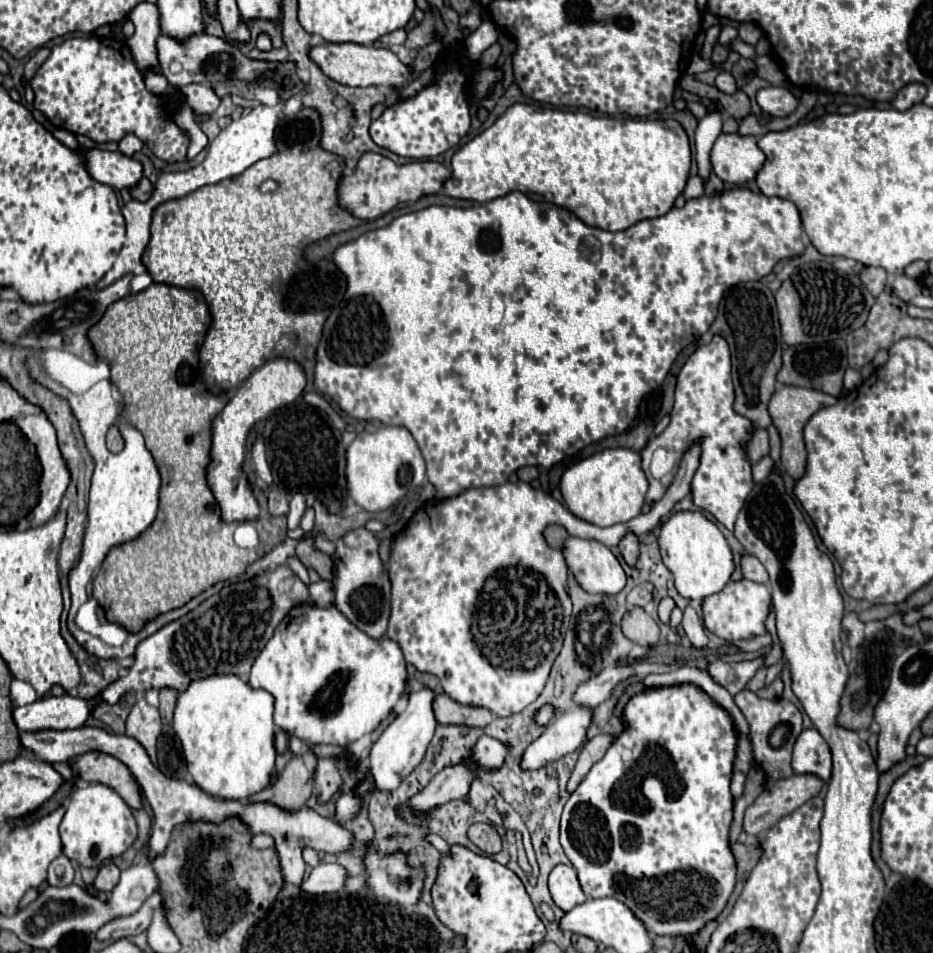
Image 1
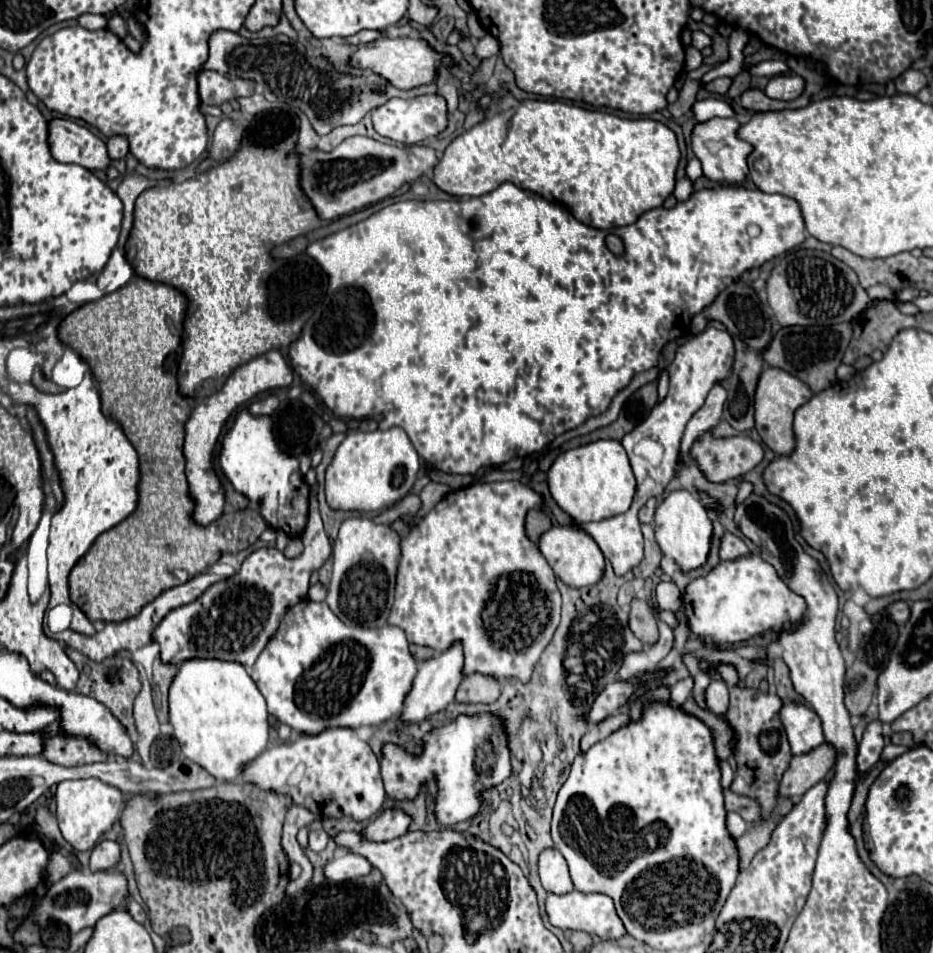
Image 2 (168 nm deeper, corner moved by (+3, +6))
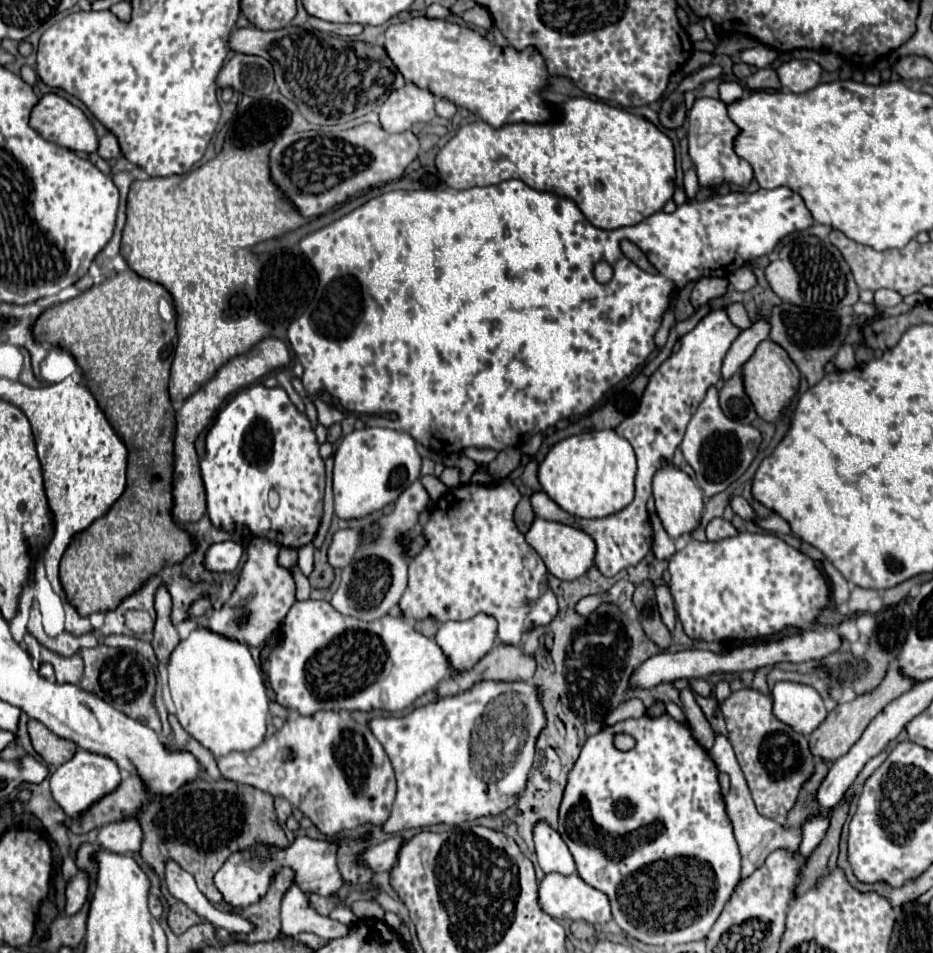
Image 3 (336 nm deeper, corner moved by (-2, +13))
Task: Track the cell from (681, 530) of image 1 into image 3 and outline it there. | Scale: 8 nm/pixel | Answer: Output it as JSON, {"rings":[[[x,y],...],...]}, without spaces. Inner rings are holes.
{"rings":[[[664,464],[664,468],[658,470],[652,480],[652,492],[656,500],[658,518],[670,538],[690,534],[700,526],[702,510],[704,510],[704,496],[702,496],[702,490],[694,484],[694,480],[684,470],[676,468],[674,464]]]}

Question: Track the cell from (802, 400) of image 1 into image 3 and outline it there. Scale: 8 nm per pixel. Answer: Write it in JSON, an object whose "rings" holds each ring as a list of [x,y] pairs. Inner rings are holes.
{"rings":[[[764,340],[756,348],[754,356],[744,364],[742,374],[744,374],[746,394],[750,396],[756,408],[756,414],[766,422],[776,422],[782,416],[782,410],[790,406],[792,398],[798,394],[798,388],[800,388],[800,372],[796,364],[772,340]]]}

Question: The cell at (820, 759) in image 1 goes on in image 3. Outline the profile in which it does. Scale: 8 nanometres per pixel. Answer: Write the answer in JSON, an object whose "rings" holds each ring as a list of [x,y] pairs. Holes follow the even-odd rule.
{"rings":[[[776,682],[772,698],[774,716],[802,736],[810,736],[826,720],[824,700],[810,686],[798,682]]]}

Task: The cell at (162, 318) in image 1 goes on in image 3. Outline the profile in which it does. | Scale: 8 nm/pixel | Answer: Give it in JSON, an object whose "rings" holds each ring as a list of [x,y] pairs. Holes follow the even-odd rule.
{"rings":[[[124,270],[114,278],[104,280],[98,286],[82,292],[80,296],[48,308],[36,322],[34,334],[36,342],[50,342],[54,346],[66,348],[78,362],[88,378],[88,388],[104,410],[106,418],[120,434],[128,446],[128,486],[122,498],[110,508],[110,512],[98,518],[88,530],[78,538],[78,546],[70,546],[60,562],[60,582],[66,590],[68,602],[78,610],[80,616],[90,616],[94,612],[114,610],[126,596],[138,592],[146,580],[158,574],[166,566],[184,562],[188,554],[196,550],[194,538],[180,528],[172,518],[174,496],[172,496],[172,476],[174,476],[174,434],[176,434],[176,410],[172,408],[168,394],[170,364],[174,360],[174,348],[178,340],[176,324],[168,324],[158,314],[158,300],[172,300],[170,292],[152,280],[138,276],[134,270]]]}

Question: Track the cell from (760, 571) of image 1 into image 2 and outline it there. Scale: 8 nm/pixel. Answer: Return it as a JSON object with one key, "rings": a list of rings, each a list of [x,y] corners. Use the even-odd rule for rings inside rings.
{"rings":[[[725,531],[725,535],[721,537],[721,545],[719,545],[719,557],[723,561],[731,561],[731,559],[737,559],[747,553],[749,553],[749,547],[743,543],[743,539]]]}

